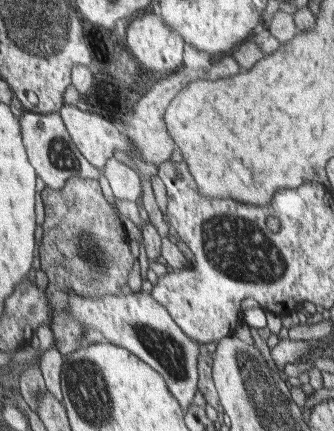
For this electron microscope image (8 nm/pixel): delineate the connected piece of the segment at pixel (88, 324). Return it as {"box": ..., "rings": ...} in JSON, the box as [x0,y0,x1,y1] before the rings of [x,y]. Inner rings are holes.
{"box":[68,290,200,409],"rings":[[[70,290],[68,295],[68,313],[82,323],[86,329],[94,328],[100,331],[104,339],[107,339],[110,344],[121,346],[123,349],[136,354],[141,361],[153,367],[161,374],[162,378],[169,383],[169,389],[174,389],[174,397],[178,397],[178,401],[182,401],[182,409],[188,409],[194,399],[194,393],[197,390],[198,384],[198,356],[200,351],[200,343],[186,335],[181,327],[173,321],[169,311],[161,305],[161,302],[156,302],[148,292],[139,291],[132,294],[118,293],[116,296],[104,296],[102,298],[86,298],[86,296],[78,296]]]}

